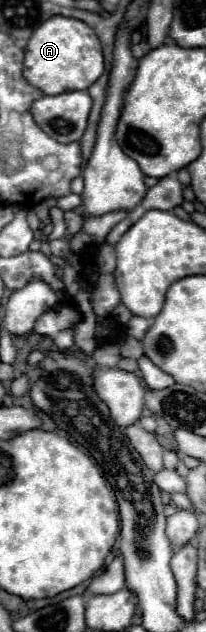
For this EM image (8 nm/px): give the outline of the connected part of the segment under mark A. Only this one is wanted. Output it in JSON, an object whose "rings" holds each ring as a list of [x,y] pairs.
{"rings":[[[53,16],[39,28],[35,28],[33,36],[25,48],[23,76],[39,88],[43,94],[61,94],[67,90],[87,90],[101,74],[105,72],[103,52],[99,38],[93,28],[85,22],[65,16]]]}

